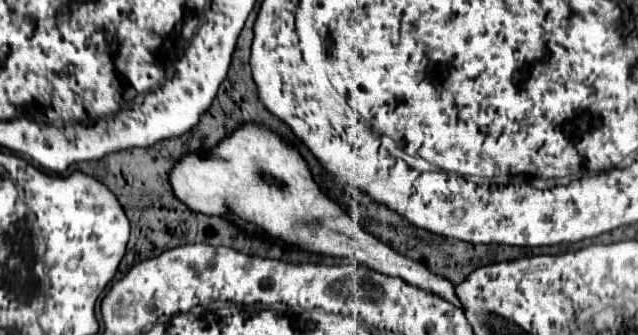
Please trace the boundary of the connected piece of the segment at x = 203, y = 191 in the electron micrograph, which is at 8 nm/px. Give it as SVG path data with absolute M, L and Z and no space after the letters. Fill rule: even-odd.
M240 123L234 133L226 135L210 151L184 153L170 169L170 185L176 199L196 213L222 215L226 209L232 209L238 217L260 225L272 237L298 245L304 251L350 257L360 265L384 275L400 277L408 285L416 285L418 289L464 309L454 285L446 277L430 273L422 263L396 253L386 243L362 231L336 201L320 191L298 149L260 123ZM268 177L278 179L284 185L270 185L266 181Z

